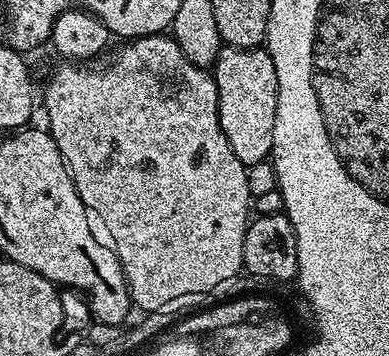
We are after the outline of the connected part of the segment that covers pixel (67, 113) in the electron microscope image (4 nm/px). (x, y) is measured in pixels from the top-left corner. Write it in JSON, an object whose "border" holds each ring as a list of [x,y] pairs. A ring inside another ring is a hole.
{"border":[[[161,33],[159,35],[144,35],[140,39],[134,39],[123,44],[124,48],[109,61],[105,67],[88,67],[87,62],[84,61],[64,61],[61,62],[61,67],[53,73],[48,79],[48,88],[45,89],[44,95],[42,91],[42,107],[44,103],[44,111],[48,114],[48,124],[46,130],[52,139],[58,145],[58,149],[64,158],[64,164],[68,166],[69,173],[72,174],[72,180],[76,186],[76,192],[81,201],[84,202],[85,207],[93,216],[96,215],[104,222],[104,227],[108,230],[110,246],[116,252],[118,261],[124,270],[124,276],[128,278],[128,293],[132,296],[132,302],[137,308],[141,307],[141,312],[149,313],[154,311],[163,311],[169,305],[176,303],[176,298],[185,296],[186,293],[204,293],[212,291],[216,286],[221,286],[223,282],[239,276],[244,265],[244,238],[246,237],[246,229],[250,222],[250,204],[253,202],[252,194],[250,193],[250,185],[248,184],[248,169],[242,161],[238,161],[238,157],[234,157],[234,149],[230,149],[230,141],[226,141],[226,133],[222,133],[220,128],[220,114],[218,113],[218,89],[216,88],[216,80],[205,68],[194,65],[190,60],[184,56],[182,49],[178,49],[175,39],[171,34]]]}

